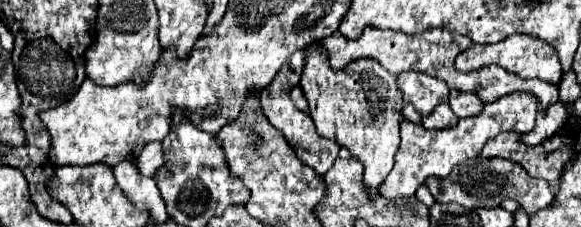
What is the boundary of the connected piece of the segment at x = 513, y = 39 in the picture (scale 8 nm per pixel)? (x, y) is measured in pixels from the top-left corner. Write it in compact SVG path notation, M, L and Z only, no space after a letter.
M510 36L508 40L502 40L496 44L486 44L486 46L472 44L466 52L458 54L456 62L454 62L458 72L474 72L474 70L480 70L490 64L498 64L498 66L506 68L508 72L514 72L522 78L540 78L550 84L558 84L562 78L560 58L556 56L556 50L548 44L540 44L540 40L530 38L530 36Z

